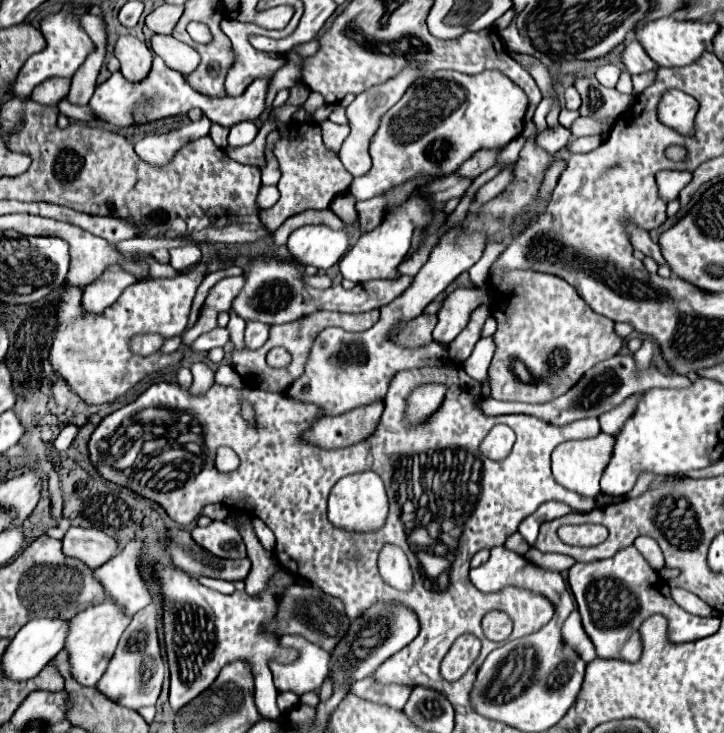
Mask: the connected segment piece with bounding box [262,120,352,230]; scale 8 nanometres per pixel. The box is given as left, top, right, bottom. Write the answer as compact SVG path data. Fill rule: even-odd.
M290 120L288 124L282 124L278 132L280 140L274 144L272 152L282 172L282 178L278 182L280 200L272 208L262 212L262 222L270 230L276 230L286 218L300 214L308 208L328 208L332 198L346 192L352 182L352 176L342 166L338 154L326 148L322 140L322 128L318 124L300 124L296 120Z

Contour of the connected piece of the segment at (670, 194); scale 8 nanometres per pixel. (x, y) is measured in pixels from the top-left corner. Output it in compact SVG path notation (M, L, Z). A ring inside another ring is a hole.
M662 170L656 174L656 182L658 182L658 190L660 196L664 196L666 202L678 198L680 190L692 180L692 172L688 170Z

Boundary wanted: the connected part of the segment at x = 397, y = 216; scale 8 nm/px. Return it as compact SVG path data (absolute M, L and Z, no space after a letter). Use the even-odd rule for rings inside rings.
M412 196L408 202L418 202L418 204L402 204L400 208L392 208L378 228L360 236L360 240L346 252L346 256L340 260L340 272L346 280L362 284L376 278L384 278L384 280L400 278L398 266L408 254L412 230L416 226L424 228L430 220L430 204L422 204L424 200L420 200L420 196Z

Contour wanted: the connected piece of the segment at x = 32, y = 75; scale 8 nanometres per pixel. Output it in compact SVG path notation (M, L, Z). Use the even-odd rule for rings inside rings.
M64 12L58 14L50 14L42 20L40 24L42 34L46 38L46 48L34 56L30 56L26 60L26 64L22 66L18 80L14 82L14 86L10 88L10 94L18 96L18 98L30 98L32 90L36 84L40 84L46 78L52 76L60 76L60 78L70 78L82 64L82 60L88 56L88 52L92 50L92 40L88 40L88 36L84 36L82 28L76 28L76 20L72 20L72 16L64 16Z

